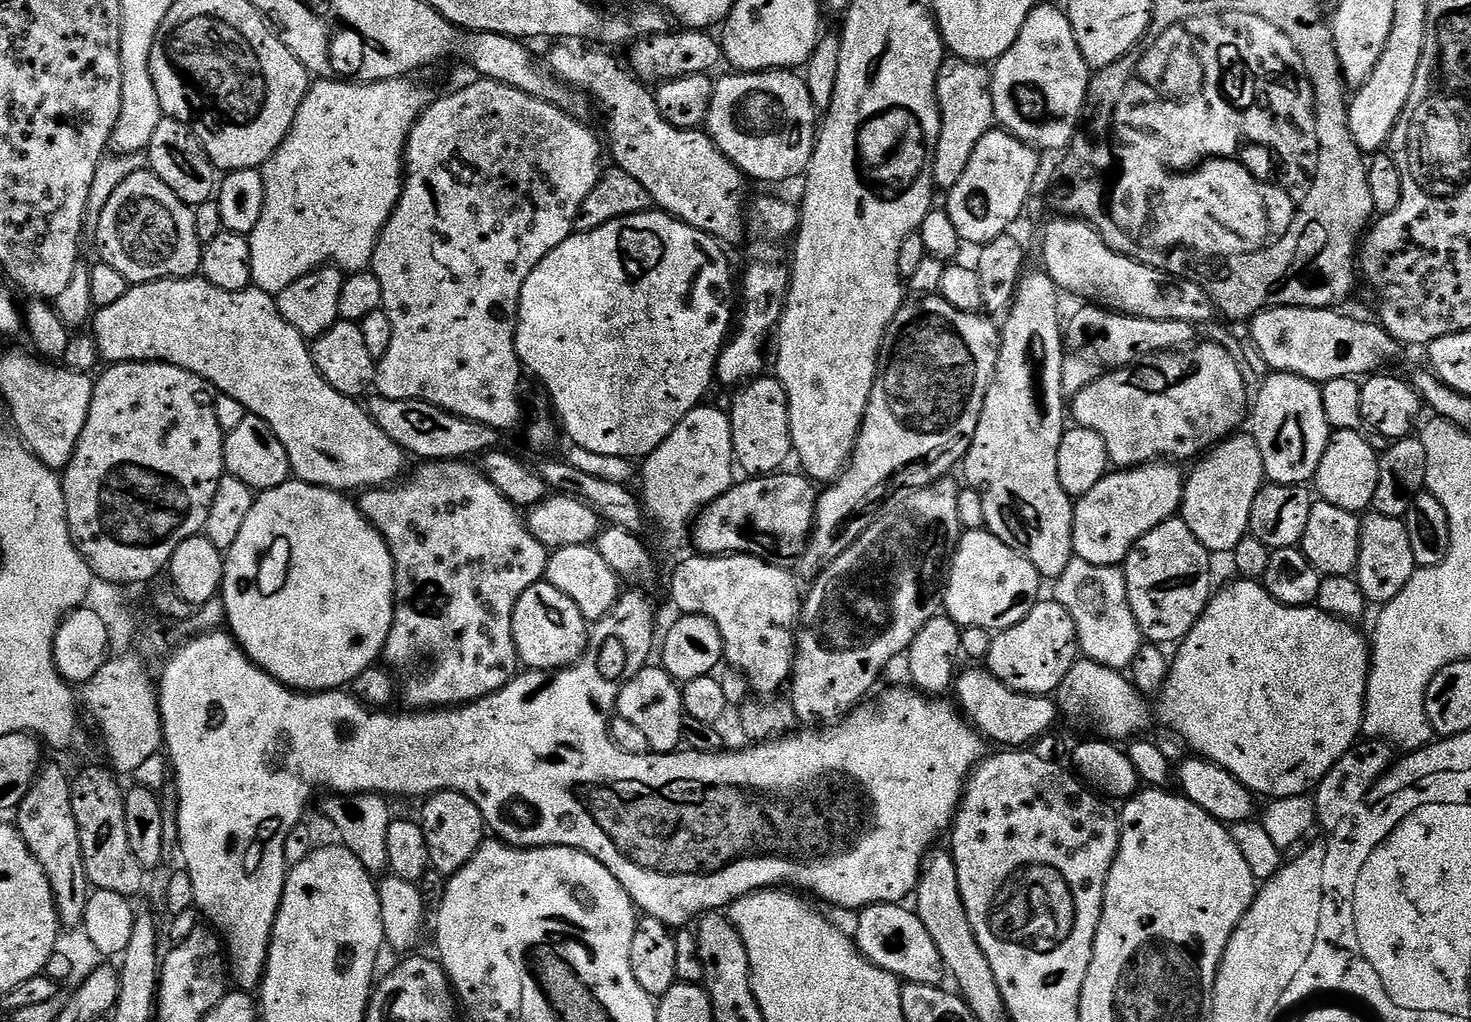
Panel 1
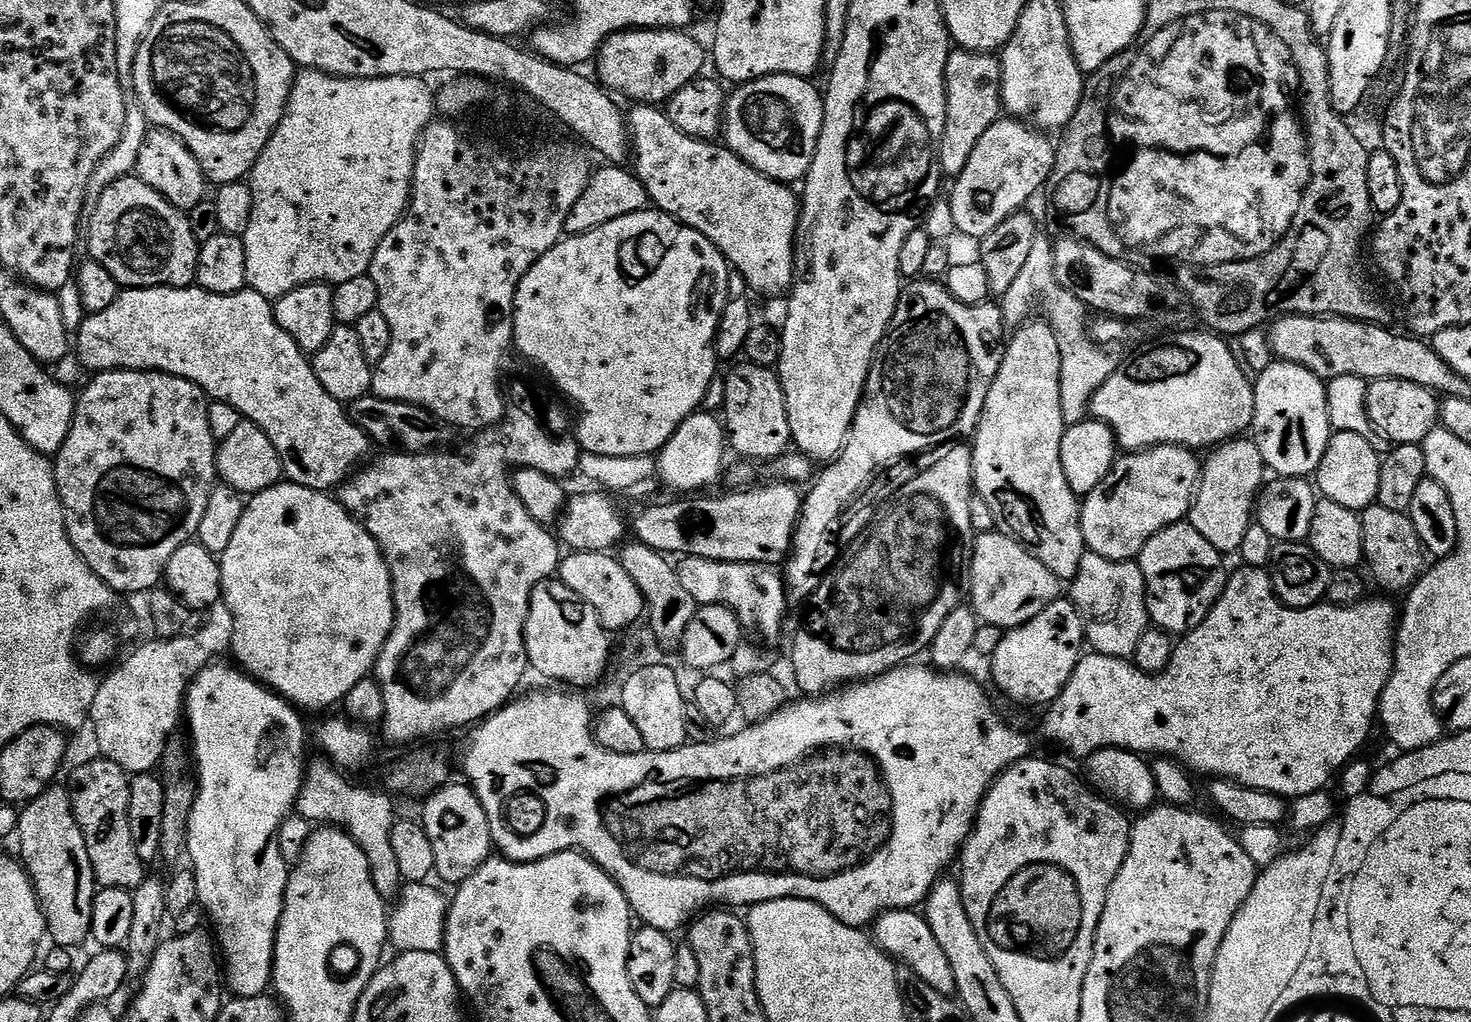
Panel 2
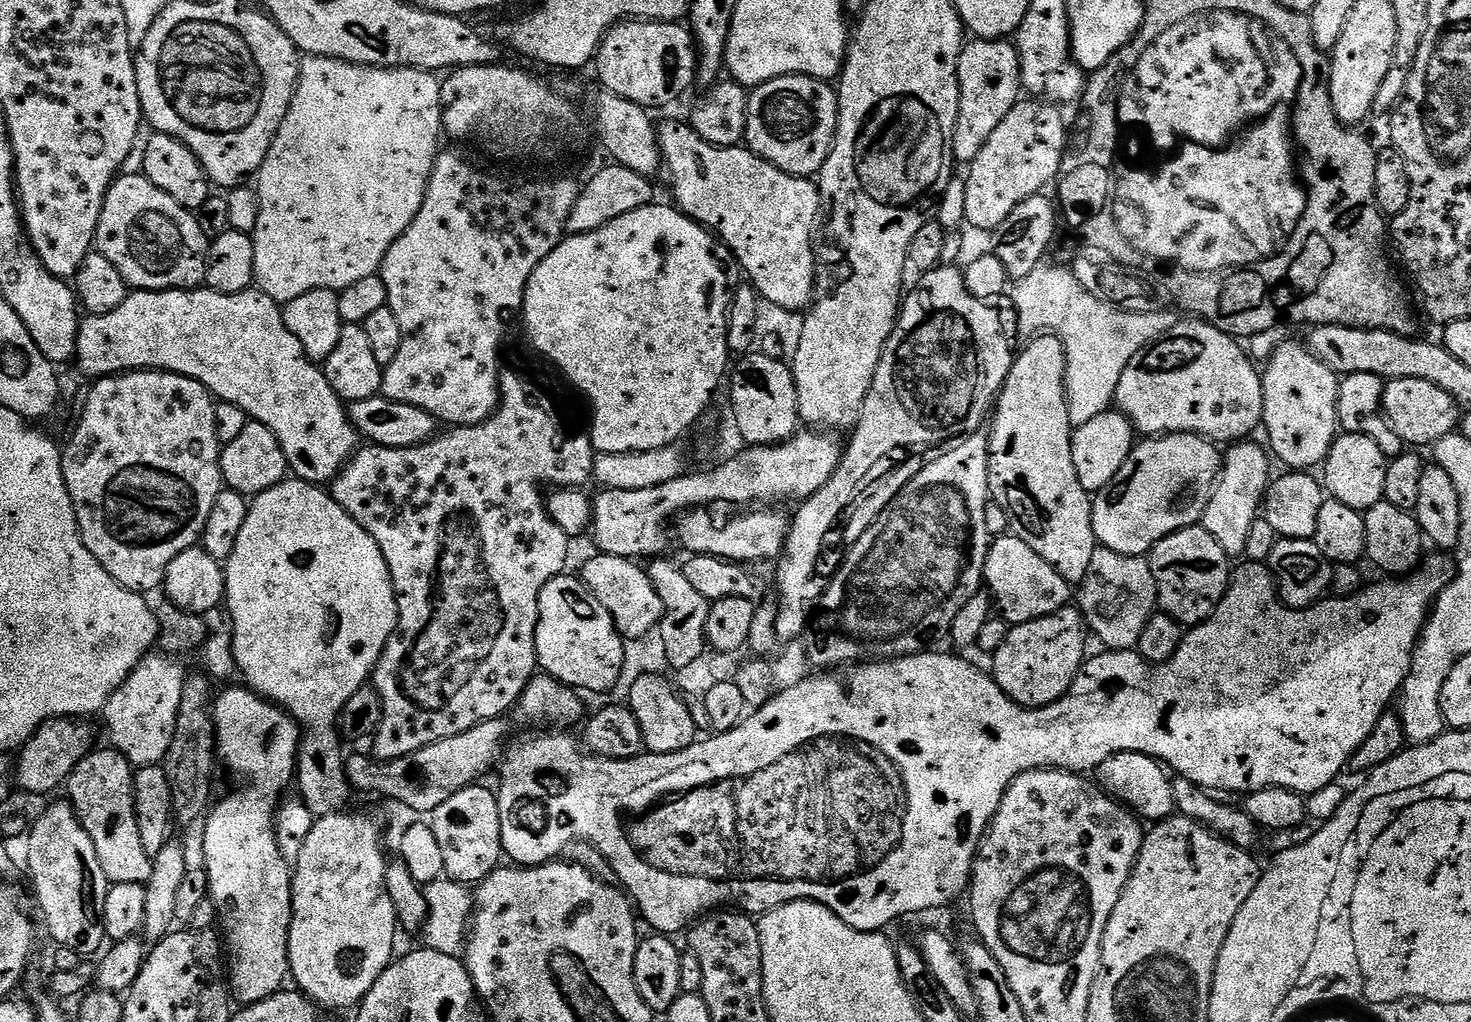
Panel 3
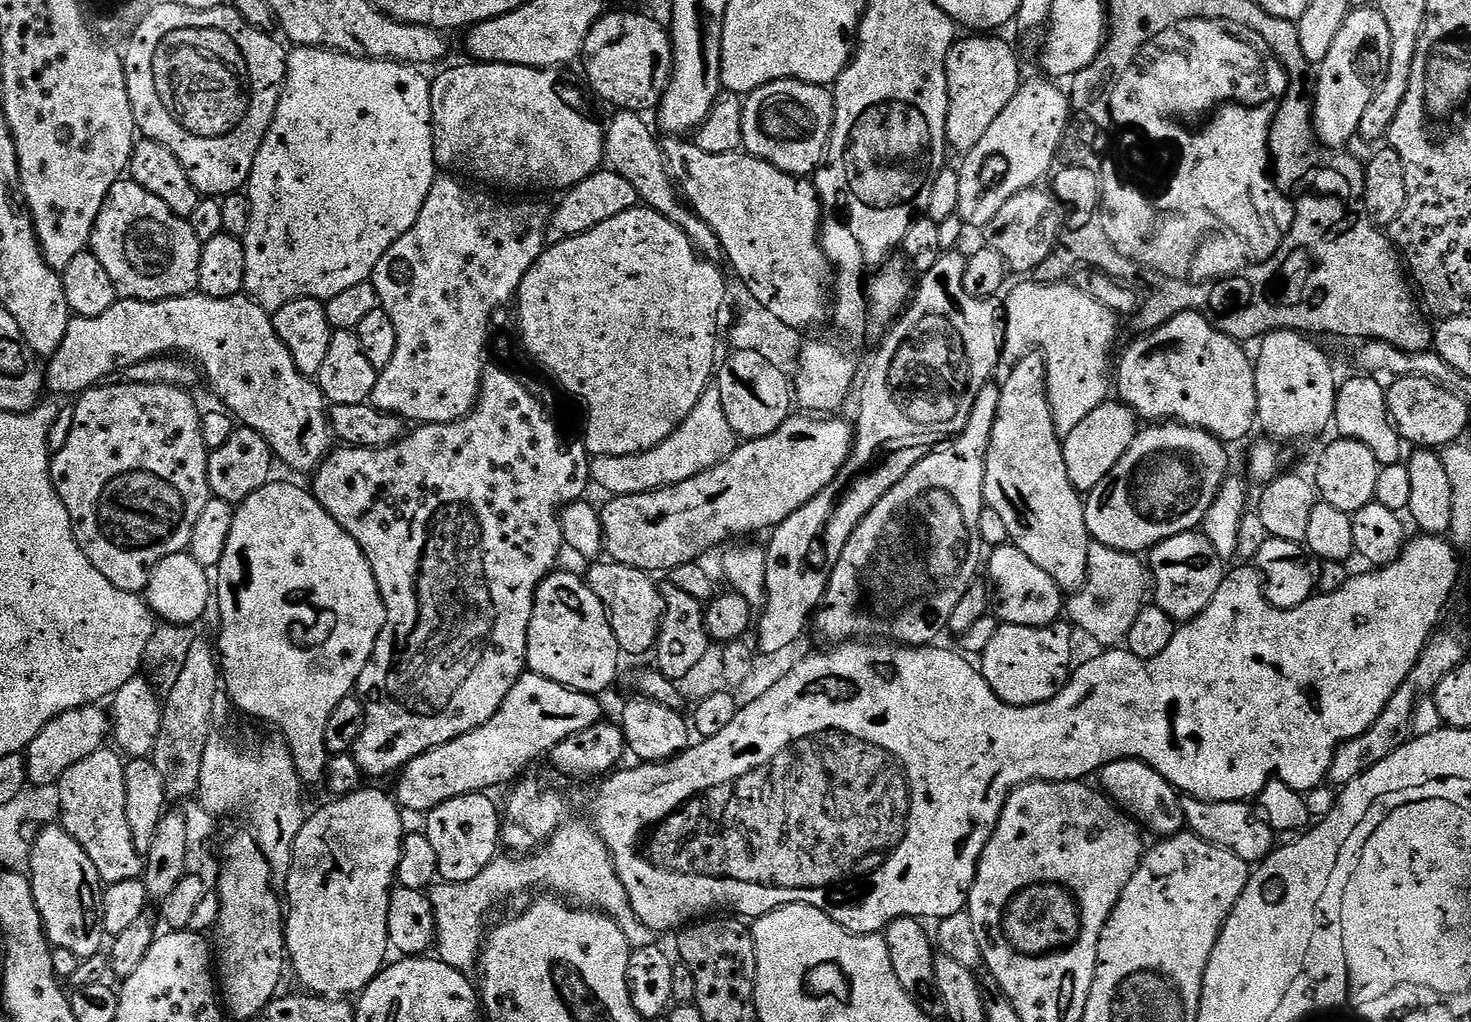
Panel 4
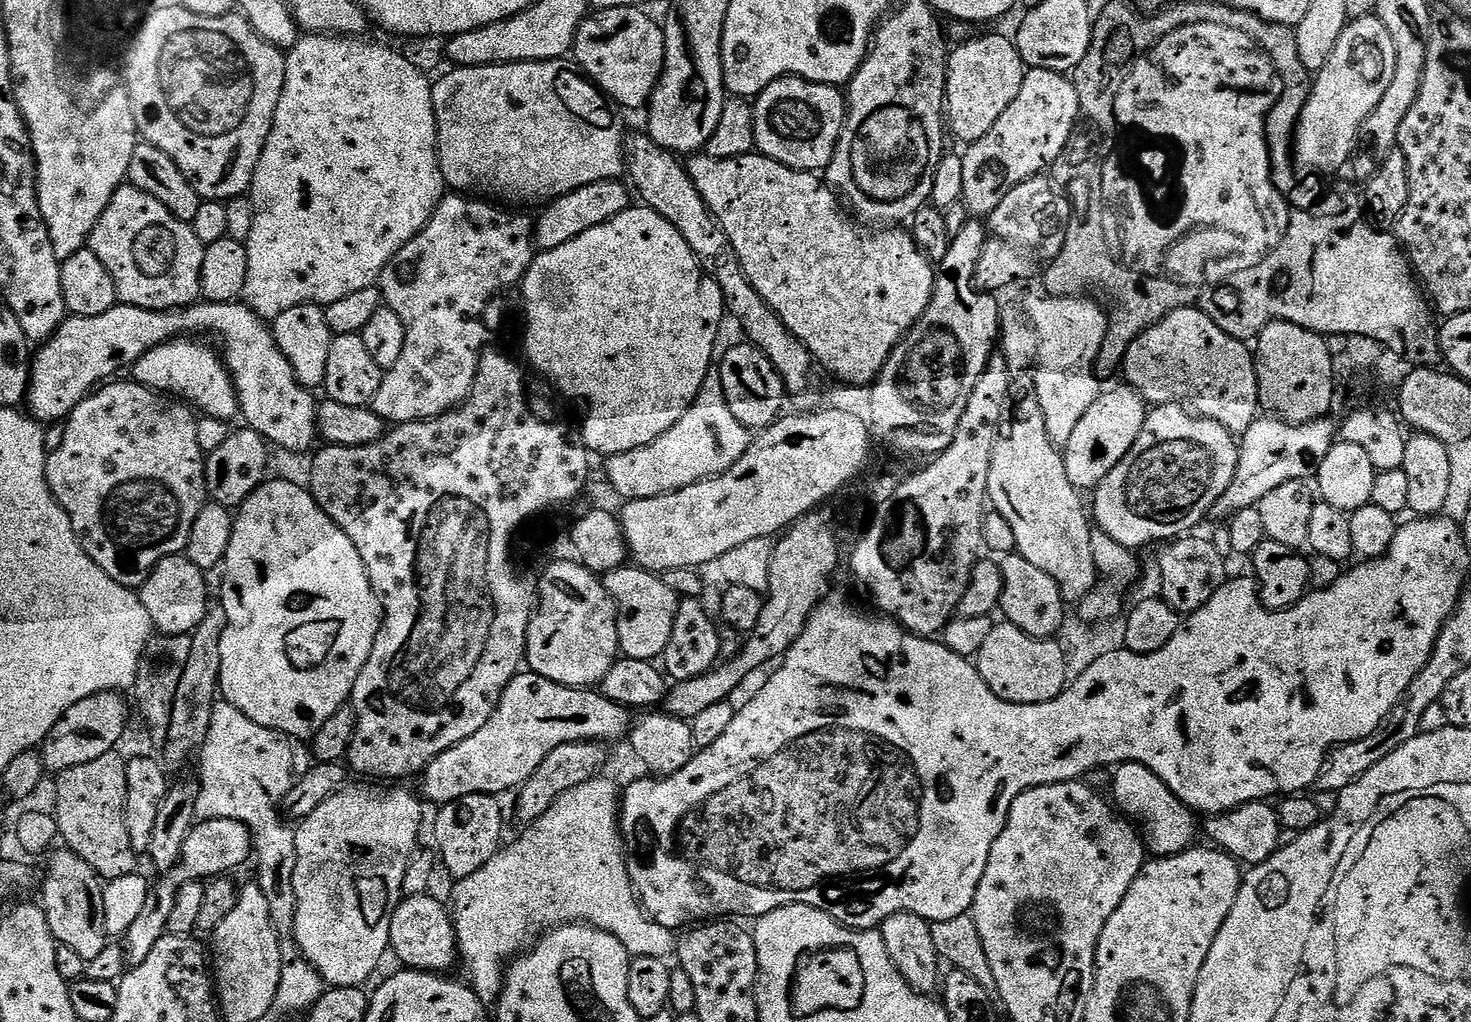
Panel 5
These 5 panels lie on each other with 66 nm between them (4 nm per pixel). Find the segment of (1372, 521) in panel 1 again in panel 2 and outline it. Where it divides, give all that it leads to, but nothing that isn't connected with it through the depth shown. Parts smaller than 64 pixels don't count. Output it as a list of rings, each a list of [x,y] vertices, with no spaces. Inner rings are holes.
[[[1378,502],[1359,513],[1362,534],[1364,535],[1364,560],[1372,576],[1388,592],[1407,593],[1425,571],[1426,553],[1414,530],[1412,517],[1394,510],[1386,510]]]

